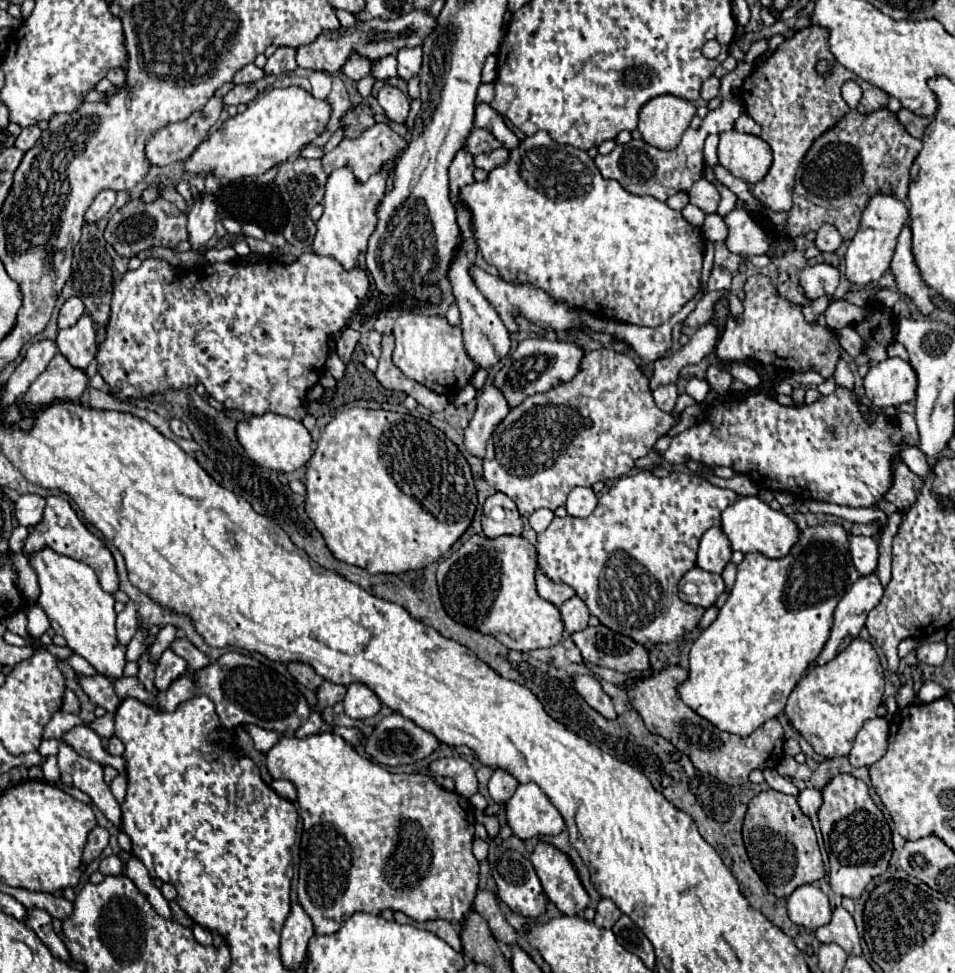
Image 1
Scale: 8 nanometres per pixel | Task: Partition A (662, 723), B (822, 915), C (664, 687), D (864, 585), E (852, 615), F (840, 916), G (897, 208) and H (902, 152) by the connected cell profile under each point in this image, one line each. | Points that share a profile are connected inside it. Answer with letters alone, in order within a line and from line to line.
A C
B
D E
F
G
H

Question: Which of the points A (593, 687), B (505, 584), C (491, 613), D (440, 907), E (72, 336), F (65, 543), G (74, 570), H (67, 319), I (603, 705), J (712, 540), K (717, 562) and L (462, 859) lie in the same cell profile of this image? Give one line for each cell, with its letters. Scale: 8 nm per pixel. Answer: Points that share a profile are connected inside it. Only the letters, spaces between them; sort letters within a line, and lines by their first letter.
A I
B C
D L
E
F
G
H
J K

